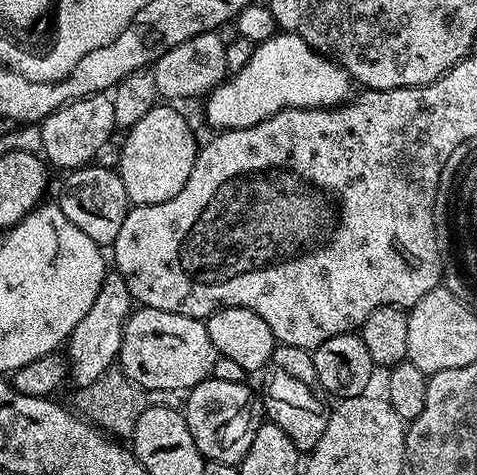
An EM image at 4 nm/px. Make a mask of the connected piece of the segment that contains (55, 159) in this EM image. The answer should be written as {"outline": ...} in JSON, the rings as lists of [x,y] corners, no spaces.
{"outline":[[[107,92],[80,97],[77,101],[70,101],[62,108],[55,109],[49,117],[39,122],[40,145],[45,153],[43,156],[53,170],[81,169],[83,165],[93,164],[97,160],[96,152],[111,139],[112,131],[116,128],[114,103]]]}

